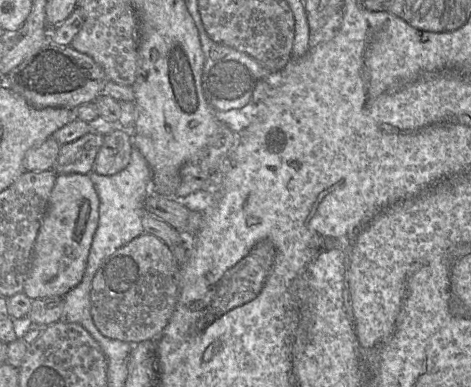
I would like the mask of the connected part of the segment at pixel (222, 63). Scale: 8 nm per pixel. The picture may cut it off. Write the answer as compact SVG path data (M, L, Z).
M194 19L204 54L202 86L208 103L216 111L228 111L245 107L252 97L256 83L266 79L271 72L254 58L231 47L218 44L208 36L200 19Z

